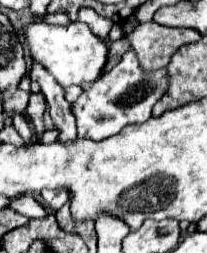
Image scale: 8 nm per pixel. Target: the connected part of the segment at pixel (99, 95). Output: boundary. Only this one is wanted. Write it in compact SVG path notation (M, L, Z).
M129 50L123 54L121 62L99 80L95 80L73 104L73 112L77 118L77 136L103 140L117 134L127 124L141 124L151 118L153 104L163 96L167 88L165 70L157 70L151 74L143 74L137 62L137 56Z

